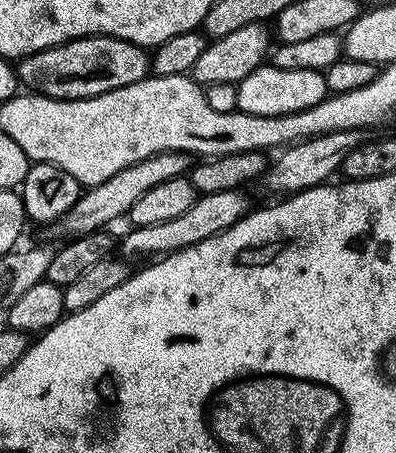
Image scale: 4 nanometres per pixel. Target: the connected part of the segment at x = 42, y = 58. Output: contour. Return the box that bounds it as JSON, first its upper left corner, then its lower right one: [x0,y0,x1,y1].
[19,34,149,100]

